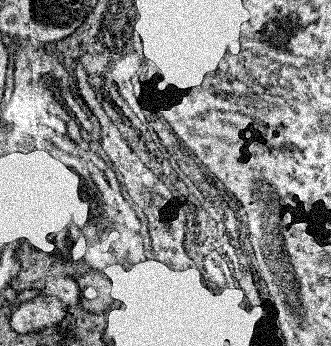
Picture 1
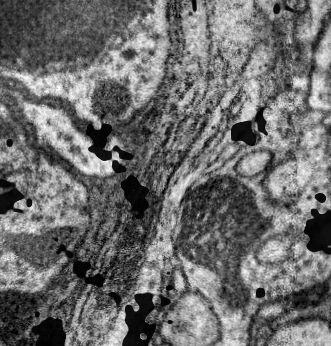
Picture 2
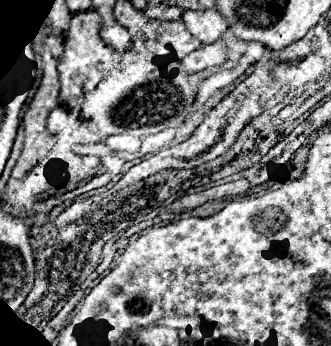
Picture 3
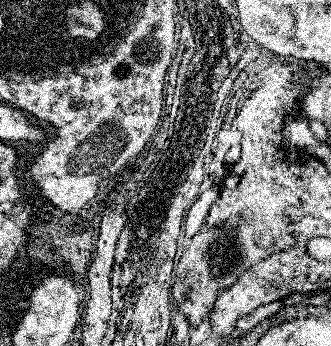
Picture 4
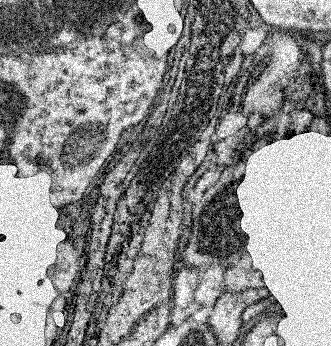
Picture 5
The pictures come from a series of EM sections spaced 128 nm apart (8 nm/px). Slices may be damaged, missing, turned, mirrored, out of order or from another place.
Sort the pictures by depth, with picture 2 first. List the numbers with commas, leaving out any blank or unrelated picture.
2, 4, 5, 3, 1

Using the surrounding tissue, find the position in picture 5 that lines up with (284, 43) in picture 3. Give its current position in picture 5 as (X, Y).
(162, 321)

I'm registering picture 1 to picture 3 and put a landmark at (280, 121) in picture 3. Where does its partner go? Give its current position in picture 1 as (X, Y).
(217, 268)

